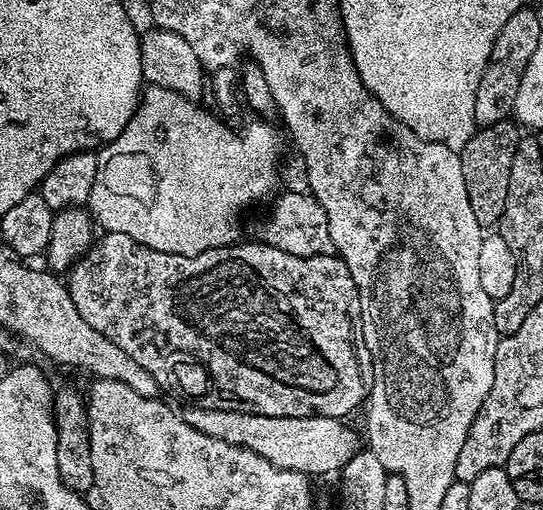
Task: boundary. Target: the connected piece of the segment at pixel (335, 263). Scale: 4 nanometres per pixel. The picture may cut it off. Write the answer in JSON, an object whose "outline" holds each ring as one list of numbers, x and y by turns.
{"outline":[[104,232,93,243,88,252,72,265,66,276,68,293,78,308,78,314,98,330,114,346,126,350,142,370,149,372,154,378,157,389,169,388,172,392,185,392,192,396,196,392,196,372,208,375,208,392,217,396,224,406,235,406,242,412,253,412,259,416,335,416,348,418,356,407,363,405,374,386,374,361,370,350,366,350,366,342,362,337,360,321,360,295,358,286,354,286,354,278,346,266,346,262,335,254,327,256,299,256,286,254,286,250,278,250,263,242,243,244,237,242,226,248,211,248,197,256,186,254,166,254,162,250,147,248,144,244,134,242,126,234]]}

